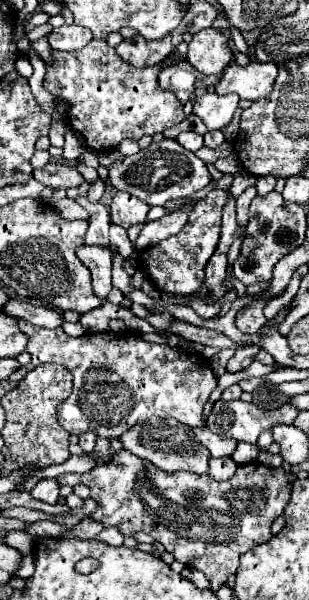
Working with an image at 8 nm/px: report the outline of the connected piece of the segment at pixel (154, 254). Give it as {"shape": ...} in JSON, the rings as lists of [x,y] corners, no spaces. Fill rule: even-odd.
{"shape":[[[212,190],[204,200],[200,200],[194,206],[188,224],[176,236],[170,236],[154,246],[148,246],[138,254],[138,266],[148,270],[148,278],[154,280],[160,290],[188,296],[202,286],[206,262],[216,250],[216,242],[220,238],[220,218],[226,198],[226,190]]]}

